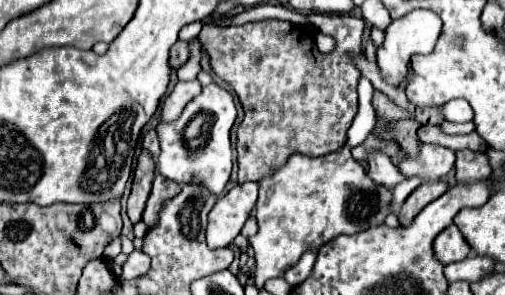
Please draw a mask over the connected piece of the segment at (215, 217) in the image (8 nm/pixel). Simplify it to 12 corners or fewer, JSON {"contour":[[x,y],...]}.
{"contour":[[257,183],[235,185],[209,213],[207,245],[227,247],[257,201]]}

